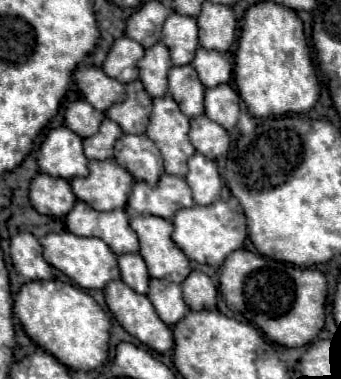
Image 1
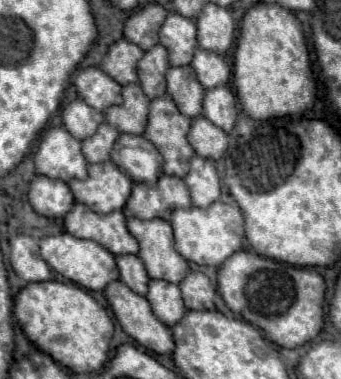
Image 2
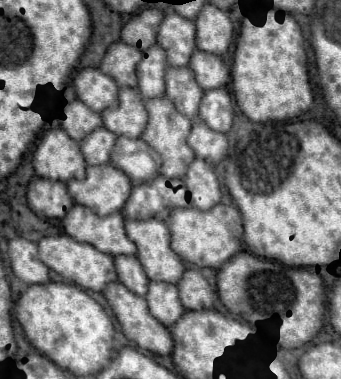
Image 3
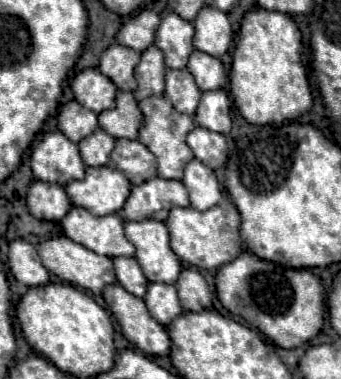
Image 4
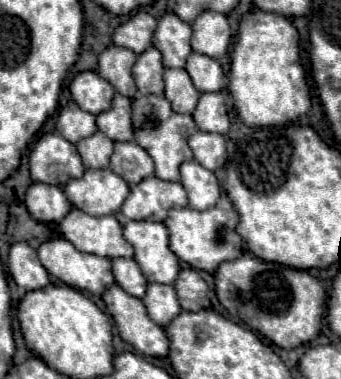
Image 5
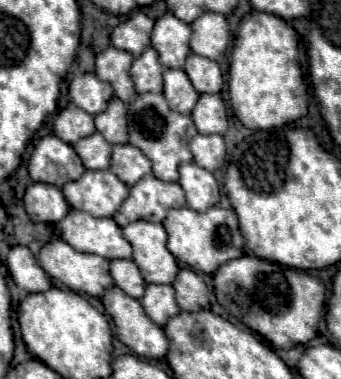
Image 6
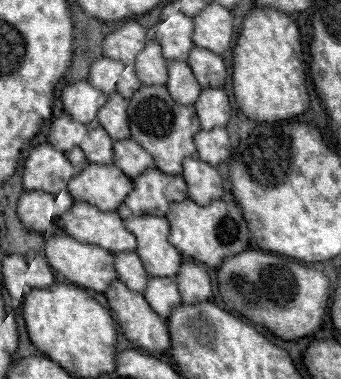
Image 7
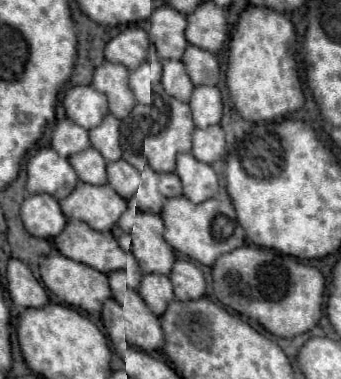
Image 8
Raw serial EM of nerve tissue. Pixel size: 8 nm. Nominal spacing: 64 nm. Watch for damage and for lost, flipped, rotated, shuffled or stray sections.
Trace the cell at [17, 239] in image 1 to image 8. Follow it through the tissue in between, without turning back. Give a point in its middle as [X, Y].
[22, 287]

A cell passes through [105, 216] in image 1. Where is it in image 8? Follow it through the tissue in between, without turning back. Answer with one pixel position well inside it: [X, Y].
[101, 252]

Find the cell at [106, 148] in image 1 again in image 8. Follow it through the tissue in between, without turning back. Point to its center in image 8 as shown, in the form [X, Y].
[91, 166]

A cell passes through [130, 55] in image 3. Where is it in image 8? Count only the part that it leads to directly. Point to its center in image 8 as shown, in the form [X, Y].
[112, 79]

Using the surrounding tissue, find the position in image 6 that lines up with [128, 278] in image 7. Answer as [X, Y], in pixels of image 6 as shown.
[123, 285]

